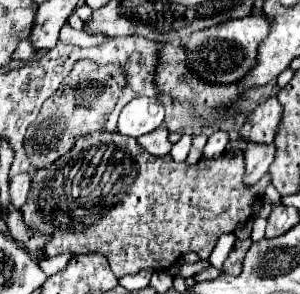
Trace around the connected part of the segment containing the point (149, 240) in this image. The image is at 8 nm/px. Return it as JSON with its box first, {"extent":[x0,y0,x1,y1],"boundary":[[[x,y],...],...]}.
{"extent":[22,132,270,278],"boundary":[[[92,132],[88,136],[80,136],[78,142],[74,144],[74,148],[60,156],[54,164],[50,164],[44,170],[38,170],[36,176],[32,178],[32,190],[28,194],[28,202],[22,206],[22,216],[26,226],[30,226],[30,230],[38,230],[40,234],[50,234],[50,242],[46,244],[46,256],[58,256],[58,254],[104,254],[110,262],[110,268],[114,272],[116,278],[122,278],[126,274],[136,274],[140,270],[152,270],[152,272],[160,272],[160,270],[168,270],[170,266],[174,266],[186,252],[196,252],[200,258],[208,258],[210,252],[216,246],[218,236],[226,234],[226,232],[234,232],[238,224],[242,224],[244,220],[248,220],[254,212],[254,204],[260,202],[266,186],[270,184],[270,174],[264,174],[264,178],[254,184],[254,186],[246,186],[244,184],[244,176],[246,176],[246,164],[244,164],[244,152],[242,150],[232,150],[226,152],[218,158],[202,158],[196,164],[188,166],[186,162],[174,162],[170,154],[166,156],[152,156],[148,154],[134,138],[130,136],[122,136],[118,132]]]}

